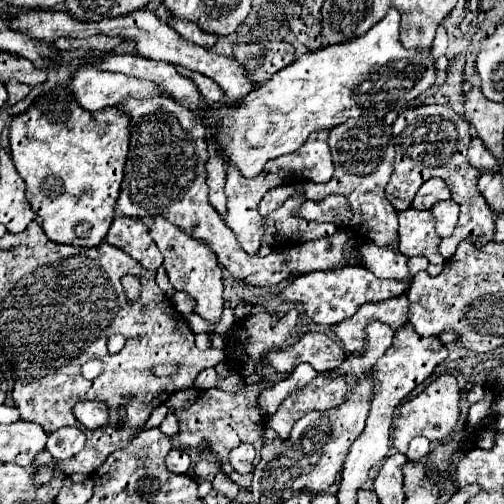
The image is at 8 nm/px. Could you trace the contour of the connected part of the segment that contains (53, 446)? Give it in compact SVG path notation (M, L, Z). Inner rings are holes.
M66 426L66 428L60 428L60 430L52 432L48 436L48 442L46 442L46 450L56 460L72 458L78 452L82 452L84 446L86 446L86 436L80 428L74 428L74 426Z

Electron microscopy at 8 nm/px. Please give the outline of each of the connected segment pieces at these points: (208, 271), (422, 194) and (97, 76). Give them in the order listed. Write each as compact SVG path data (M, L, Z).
M162 216L154 218L150 236L164 256L164 268L168 272L172 286L176 290L190 294L196 300L194 312L202 316L208 324L216 324L224 312L224 294L222 294L224 284L222 284L222 270L216 262L216 254L206 244L200 244L200 240L192 240L188 234L180 232L174 224L164 220Z
M430 178L416 192L412 208L416 208L416 210L430 210L436 202L442 202L442 200L450 200L448 186L444 184L442 178Z
M96 66L80 68L70 82L72 94L84 110L104 110L108 106L122 104L128 96L132 98L152 98L152 96L168 96L160 86L150 80L128 78L124 74L102 72Z

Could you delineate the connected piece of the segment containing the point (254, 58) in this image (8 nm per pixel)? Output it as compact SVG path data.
M284 40L268 44L238 44L234 46L232 58L246 70L248 80L262 84L294 62L294 46Z

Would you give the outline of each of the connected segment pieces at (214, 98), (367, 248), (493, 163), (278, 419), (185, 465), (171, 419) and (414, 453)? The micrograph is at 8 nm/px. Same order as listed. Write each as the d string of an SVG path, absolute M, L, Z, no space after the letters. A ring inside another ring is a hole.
M176 66L176 70L178 70L178 74L188 76L188 78L196 84L198 92L202 94L202 98L204 98L208 104L216 104L216 102L220 102L220 100L224 98L224 90L222 90L214 80L204 78L202 74L198 74L198 72L190 72L190 70L180 68L180 66Z
M366 240L360 246L360 256L364 256L364 266L378 278L390 278L390 280L400 280L406 282L410 280L408 272L408 258L404 254L396 252L394 248L380 248Z
M472 138L468 148L468 162L478 170L498 170L500 164L494 154L488 152L484 142L480 138Z
M318 374L306 388L298 390L282 402L278 412L268 418L268 426L280 436L290 436L292 426L304 414L312 410L330 410L340 406L346 400L346 382L342 376L328 380L324 374Z
M170 450L170 454L166 456L166 464L170 468L170 472L174 474L186 474L190 468L190 456L184 450Z
M170 410L168 412L168 416L164 418L164 422L160 424L160 430L166 434L166 436L174 436L176 432L178 432L178 418L176 418L176 414Z
M418 436L418 438L414 438L414 440L410 442L410 448L408 448L406 456L408 456L408 460L412 460L412 462L420 462L420 460L424 460L424 458L428 456L430 450L432 450L430 440L426 440L424 436Z

